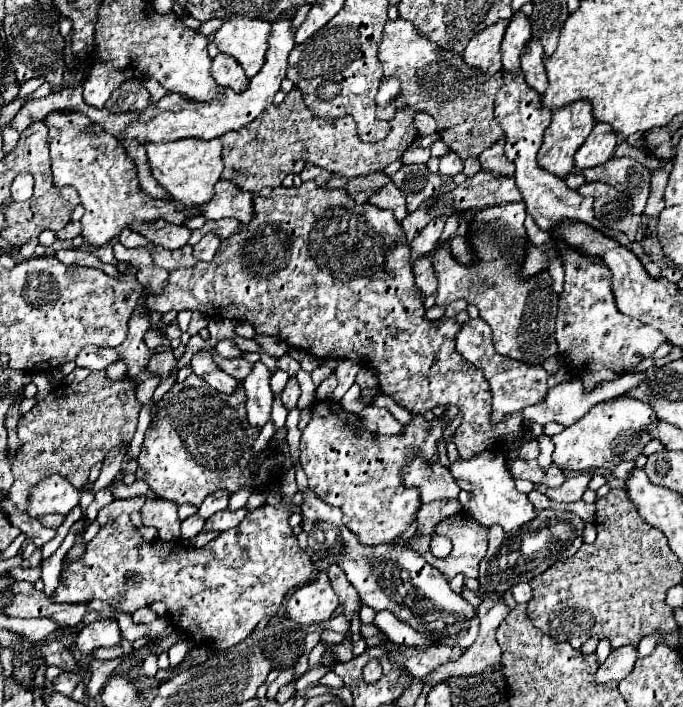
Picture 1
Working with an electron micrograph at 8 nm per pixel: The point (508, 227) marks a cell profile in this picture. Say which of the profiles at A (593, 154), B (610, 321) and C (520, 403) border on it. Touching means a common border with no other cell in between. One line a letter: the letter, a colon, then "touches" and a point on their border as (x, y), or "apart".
A: apart
B: touches (555, 326)
C: touches (501, 353)

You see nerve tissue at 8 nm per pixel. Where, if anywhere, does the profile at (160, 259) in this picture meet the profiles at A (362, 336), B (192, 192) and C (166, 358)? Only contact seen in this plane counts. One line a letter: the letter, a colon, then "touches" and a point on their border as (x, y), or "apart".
A: touches (184, 267)
B: apart
C: apart

